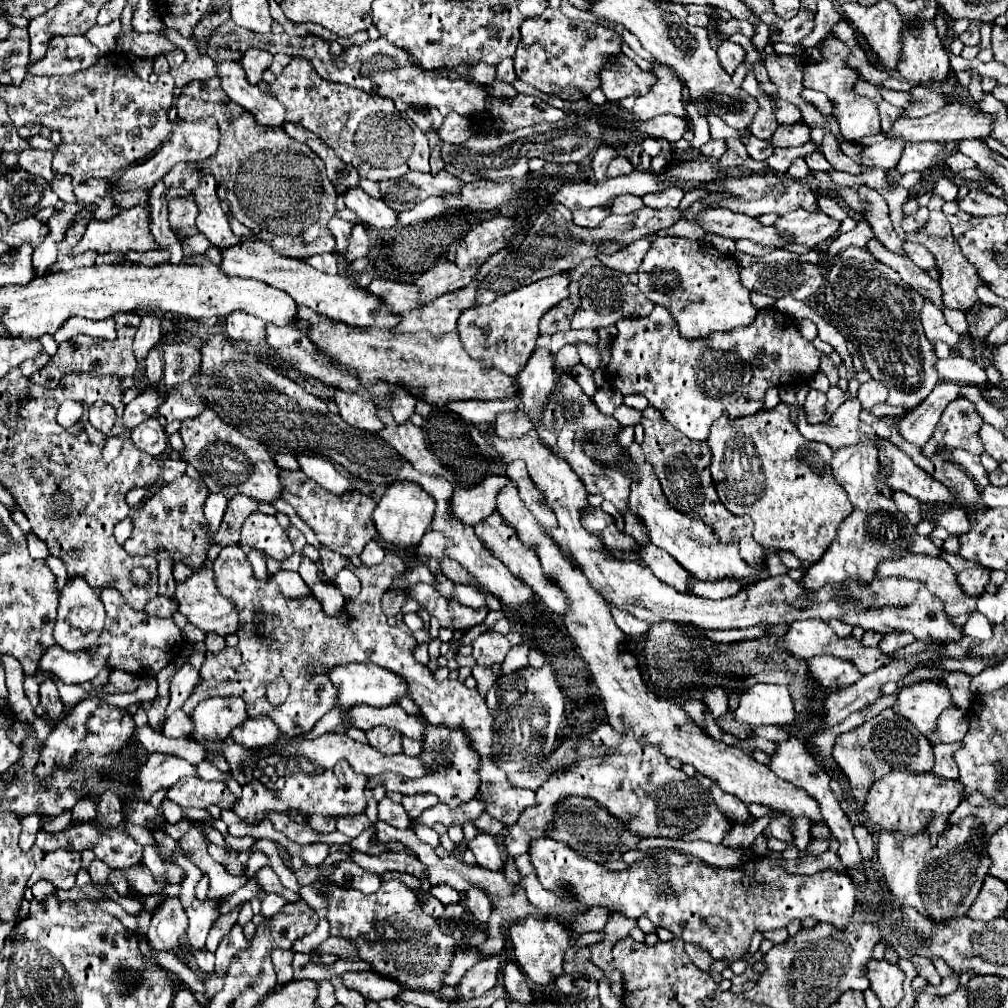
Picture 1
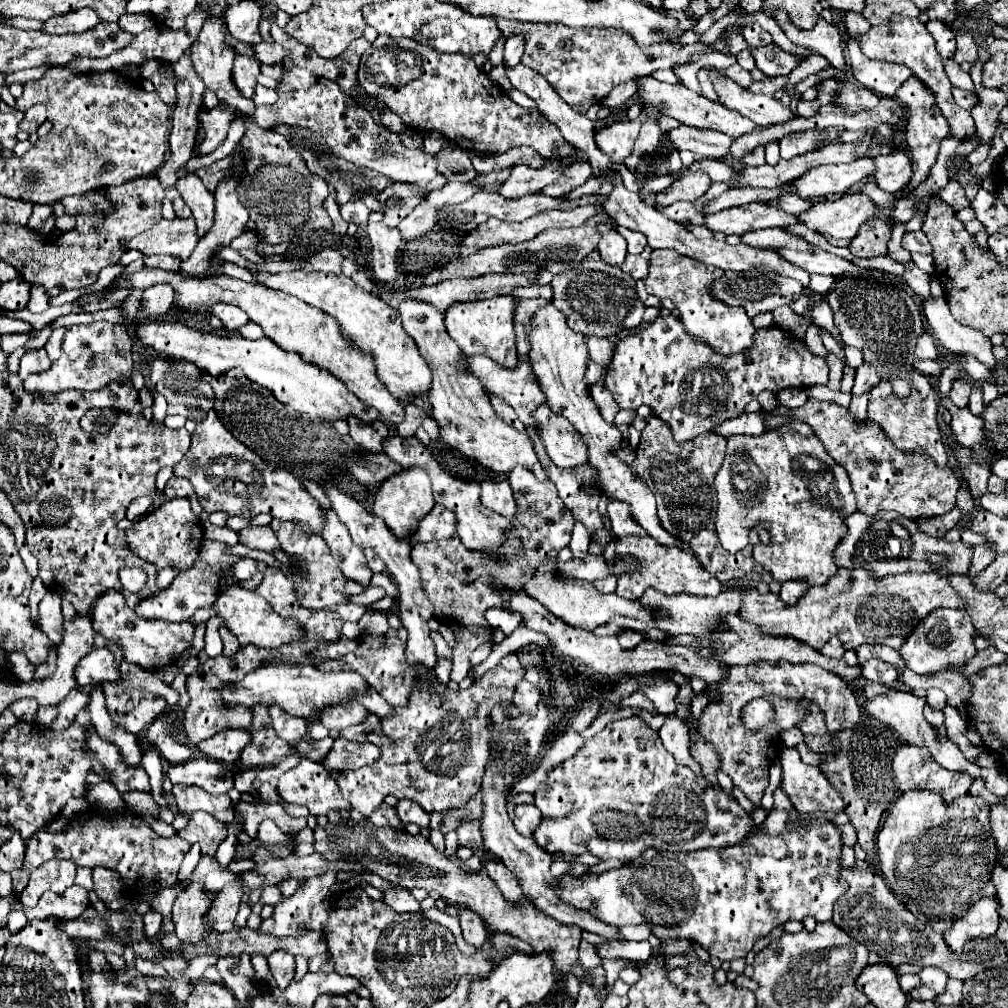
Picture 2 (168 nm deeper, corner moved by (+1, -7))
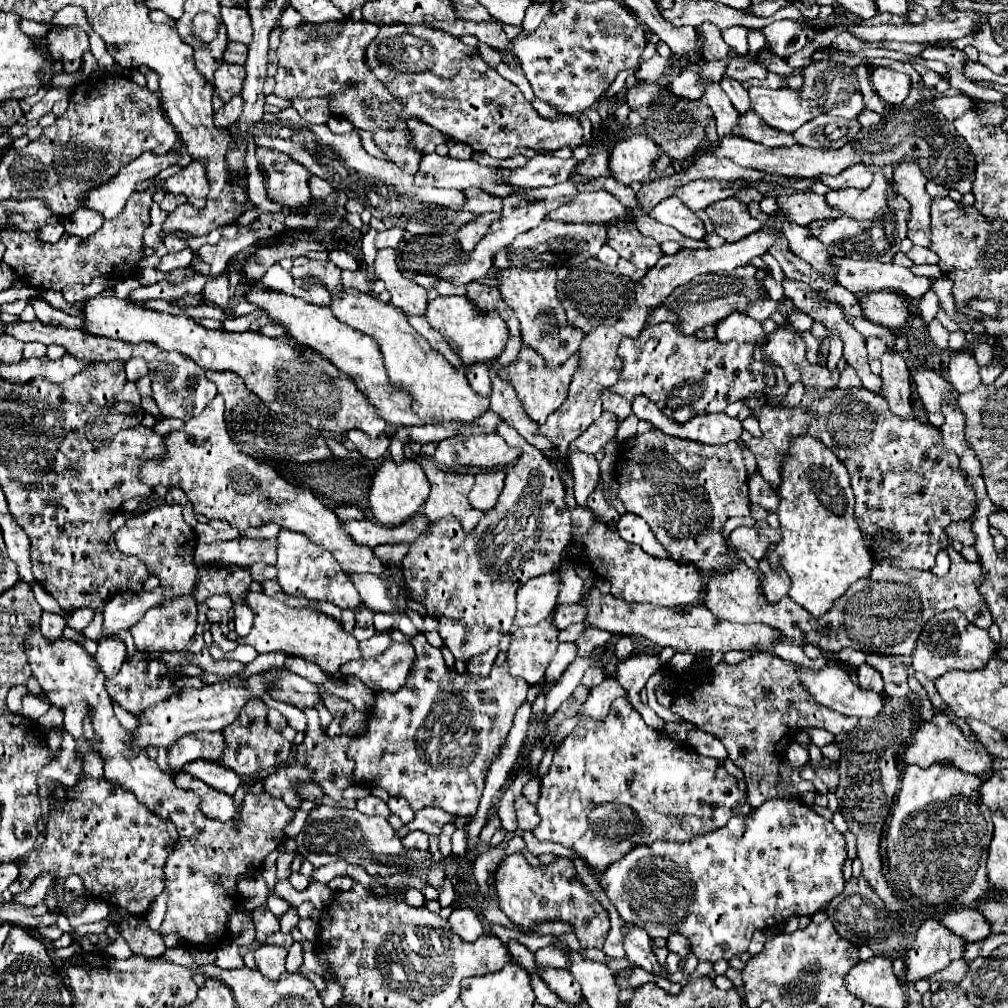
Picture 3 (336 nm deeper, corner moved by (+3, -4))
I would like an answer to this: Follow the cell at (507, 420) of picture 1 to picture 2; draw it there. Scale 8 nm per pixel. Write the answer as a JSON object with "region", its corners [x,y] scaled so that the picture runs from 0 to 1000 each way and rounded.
{"region":[[[486,393],[486,399],[488,399],[490,409],[492,409],[498,417],[514,428],[522,429],[525,423],[516,418],[515,415],[512,415],[512,411],[510,411],[508,405],[504,405],[504,403],[502,403],[500,399],[496,399],[496,395],[492,395],[492,393]]]}

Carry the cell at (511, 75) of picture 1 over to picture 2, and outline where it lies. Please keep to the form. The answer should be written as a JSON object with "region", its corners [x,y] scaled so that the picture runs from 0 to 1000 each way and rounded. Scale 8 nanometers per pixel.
{"region":[[[516,36],[502,38],[502,44],[500,44],[500,65],[502,67],[514,65],[516,58],[518,58],[518,52],[520,52],[520,38],[516,38]]]}

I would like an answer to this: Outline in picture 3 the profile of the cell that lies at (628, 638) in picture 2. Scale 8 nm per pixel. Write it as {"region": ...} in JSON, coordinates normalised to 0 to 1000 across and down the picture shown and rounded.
{"region":[[[619,630],[619,632],[615,632],[615,634],[611,636],[611,640],[609,640],[609,650],[611,650],[613,656],[621,656],[621,654],[627,650],[627,644],[629,644],[627,634]]]}

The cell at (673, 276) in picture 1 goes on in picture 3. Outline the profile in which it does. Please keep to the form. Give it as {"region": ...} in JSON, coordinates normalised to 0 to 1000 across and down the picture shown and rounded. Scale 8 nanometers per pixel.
{"region":[[[724,311],[718,318],[714,318],[710,328],[710,336],[712,338],[732,338],[732,340],[750,340],[750,342],[758,342],[760,340],[760,330],[756,326],[754,318],[744,316],[738,311]]]}

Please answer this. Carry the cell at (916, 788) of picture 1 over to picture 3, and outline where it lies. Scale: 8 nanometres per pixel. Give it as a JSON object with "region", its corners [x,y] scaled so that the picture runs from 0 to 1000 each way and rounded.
{"region":[[[929,705],[929,709],[925,711],[925,715],[913,717],[909,729],[907,729],[907,737],[901,741],[901,745],[897,747],[897,757],[899,759],[913,759],[913,761],[921,761],[925,757],[937,755],[938,751],[942,751],[946,755],[946,759],[958,767],[968,767],[968,769],[982,769],[984,763],[984,751],[980,747],[980,743],[972,737],[972,735],[958,735],[954,723],[944,717],[944,713],[938,707]]]}

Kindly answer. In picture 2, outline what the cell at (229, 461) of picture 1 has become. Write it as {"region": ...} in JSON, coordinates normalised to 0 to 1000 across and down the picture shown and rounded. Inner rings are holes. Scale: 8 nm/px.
{"region":[[[208,407],[202,417],[194,419],[194,427],[190,429],[190,440],[185,452],[173,462],[173,470],[183,472],[190,478],[200,502],[208,508],[222,506],[228,512],[242,514],[252,514],[264,508],[278,516],[304,520],[313,530],[317,530],[319,526],[321,512],[317,508],[317,500],[302,486],[300,478],[290,468],[266,460],[254,448],[234,437],[218,419],[212,407]],[[228,474],[232,474],[234,484]]]}

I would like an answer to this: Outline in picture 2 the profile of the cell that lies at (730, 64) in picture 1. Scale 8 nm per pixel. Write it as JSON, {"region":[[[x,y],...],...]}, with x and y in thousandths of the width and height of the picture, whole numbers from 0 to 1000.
{"region":[[[732,62],[726,63],[724,67],[720,67],[720,73],[722,73],[722,77],[726,77],[730,83],[734,83],[734,85],[738,85],[738,87],[742,87],[742,85],[746,83],[744,71],[740,71]]]}

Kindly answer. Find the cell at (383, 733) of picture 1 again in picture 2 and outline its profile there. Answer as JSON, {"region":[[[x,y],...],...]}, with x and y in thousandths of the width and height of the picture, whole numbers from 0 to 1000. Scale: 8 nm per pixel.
{"region":[[[333,732],[329,744],[320,756],[325,764],[349,764],[371,758],[377,752],[377,742],[367,736],[345,736],[343,732]]]}

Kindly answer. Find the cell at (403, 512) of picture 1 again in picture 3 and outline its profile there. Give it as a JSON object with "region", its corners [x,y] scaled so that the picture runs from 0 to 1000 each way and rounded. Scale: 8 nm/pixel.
{"region":[[[383,455],[377,459],[377,463],[369,475],[367,507],[369,507],[371,515],[379,521],[385,521],[385,523],[399,521],[411,509],[419,507],[419,499],[423,497],[425,487],[427,487],[427,481],[423,479],[423,471],[411,455],[403,455],[399,459],[391,459],[389,455]]]}

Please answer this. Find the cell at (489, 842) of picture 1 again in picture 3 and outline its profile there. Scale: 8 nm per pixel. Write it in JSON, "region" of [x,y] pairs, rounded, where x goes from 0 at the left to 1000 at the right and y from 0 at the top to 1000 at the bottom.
{"region":[[[510,846],[502,850],[490,866],[490,880],[496,902],[516,924],[528,924],[528,920],[538,914],[560,914],[569,920],[569,926],[579,941],[598,940],[605,924],[603,906],[595,894],[579,882],[577,872],[565,852],[552,850],[542,860],[528,860],[516,846]]]}

